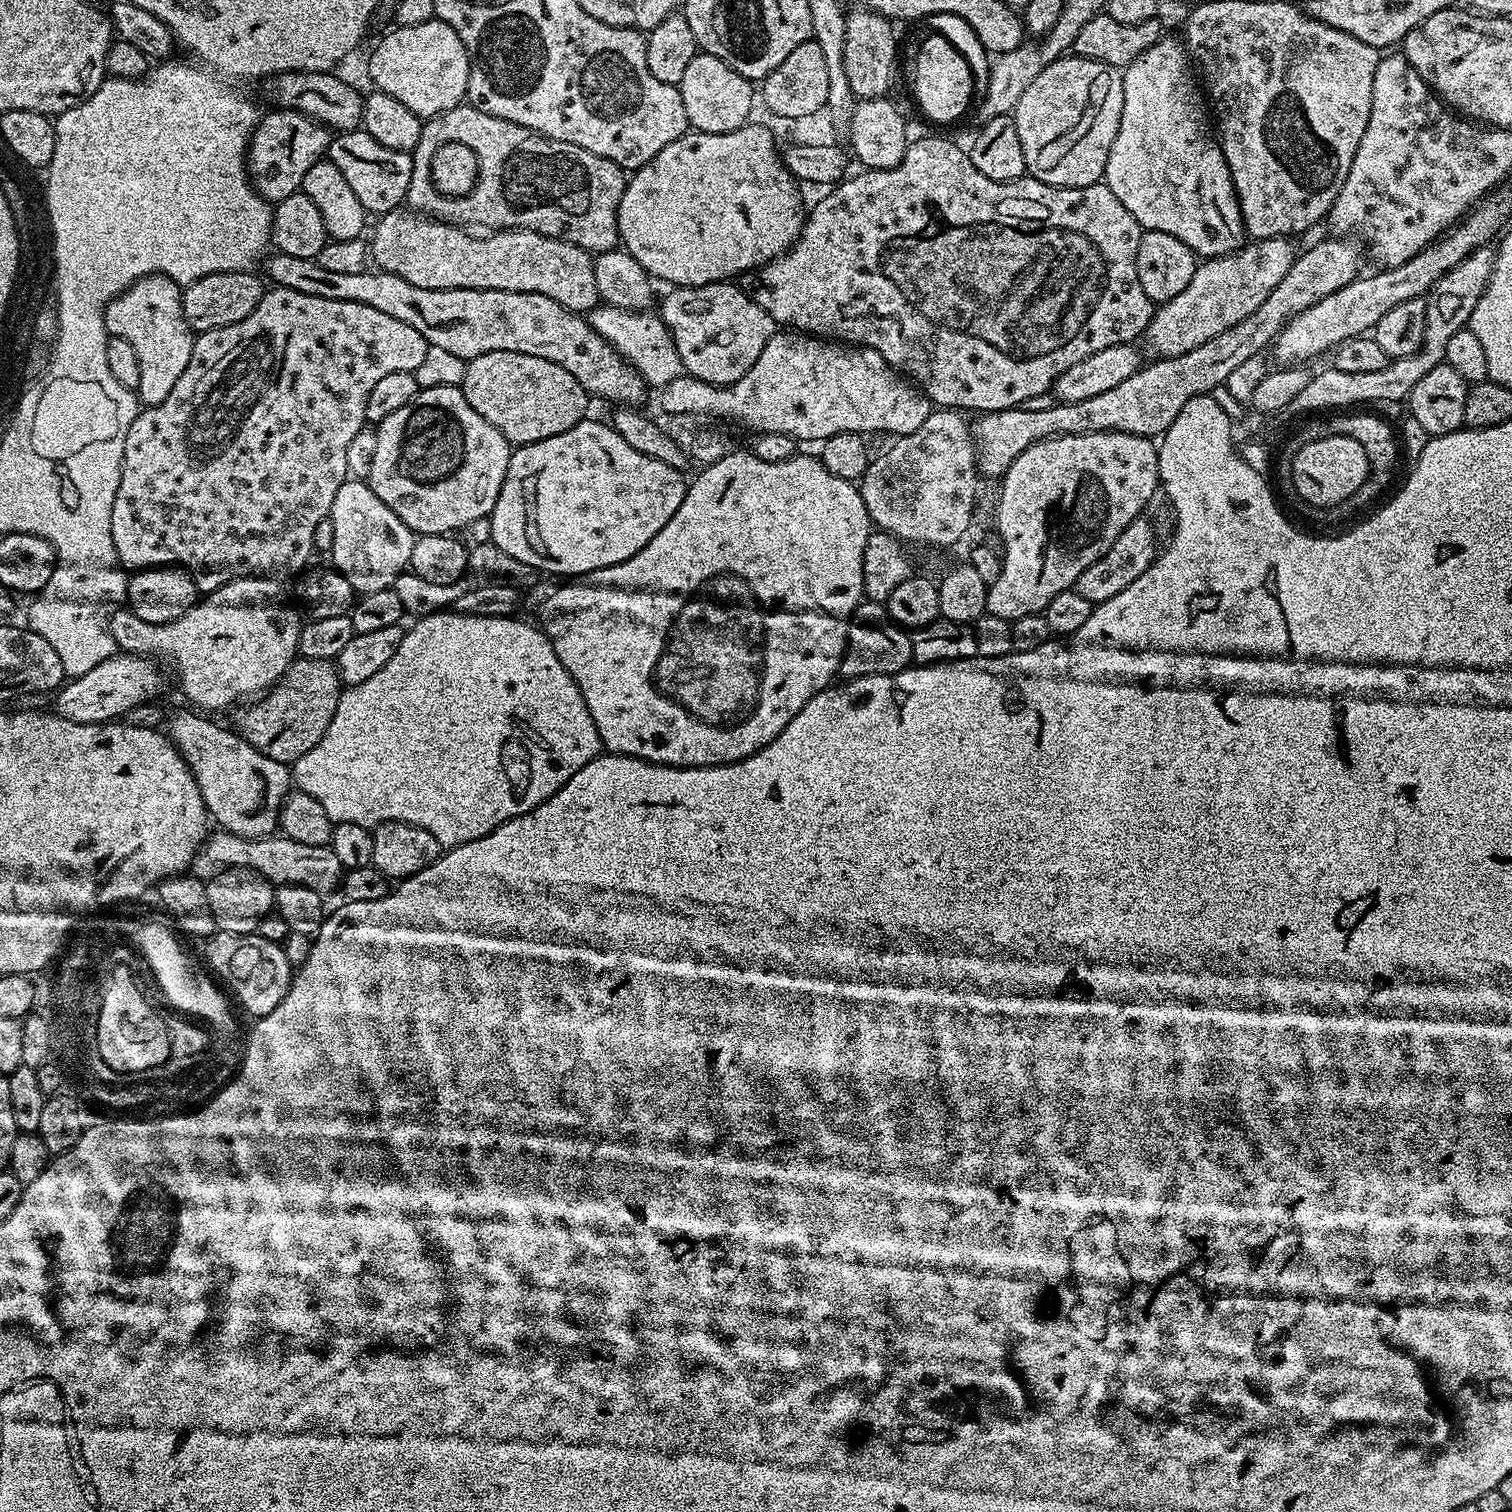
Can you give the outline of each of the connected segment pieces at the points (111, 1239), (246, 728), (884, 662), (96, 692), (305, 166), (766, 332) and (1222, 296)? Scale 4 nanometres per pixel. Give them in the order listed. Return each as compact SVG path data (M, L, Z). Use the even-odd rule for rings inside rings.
M144 1180L144 1184L136 1184L124 1200L120 1200L120 1212L116 1212L116 1220L112 1220L112 1228L108 1228L108 1256L112 1256L112 1272L120 1276L120 1280L144 1280L144 1276L160 1276L160 1272L168 1272L168 1260L172 1260L172 1252L176 1252L176 1244L180 1244L180 1196L176 1192L168 1192L160 1180Z
M297 658L273 688L239 709L235 731L243 740L250 742L254 750L266 754L266 758L291 766L306 754L306 750L314 750L314 746L318 746L318 738L326 734L326 726L330 726L334 718L334 710L338 710L341 691L340 675L333 661Z
M865 599L848 621L848 650L840 663L839 675L851 678L873 676L876 672L891 674L901 672L912 663L911 635L888 617L888 609L883 603Z
M117 654L98 662L94 670L86 674L73 676L55 693L55 715L70 722L83 724L106 724L119 721L127 712L139 704L146 704L157 699L164 680L160 677L157 661L146 656Z
M289 108L265 111L248 142L248 174L253 188L269 202L290 198L301 191L304 179L314 162L325 159L333 133L306 114Z
M721 282L697 288L673 287L669 291L672 293L665 298L664 305L658 308L658 315L669 328L678 354L685 363L687 375L701 379L704 383L723 386L742 378L754 366L754 362L758 361L771 336L778 331L772 315L762 310L762 306L758 306L758 302L754 302L743 287L735 288L734 285L732 282Z
M1275 236L1269 240L1252 240L1245 243L1244 247L1236 252L1230 253L1229 256L1213 256L1205 259L1203 262L1197 263L1194 270L1194 278L1190 278L1190 286L1186 286L1186 290L1182 290L1182 294L1177 294L1175 298L1170 298L1166 303L1159 305L1152 313L1152 320L1148 323L1148 328L1144 331L1142 344L1145 344L1156 358L1166 356L1181 356L1190 350L1194 350L1198 346L1202 346L1202 342L1210 342L1210 338L1218 338L1218 334L1222 334L1222 330L1230 330L1230 326L1238 326L1238 322L1242 322L1242 318L1246 318L1246 314L1254 314L1254 310L1258 310L1258 306L1262 306L1262 302L1266 302L1266 294L1270 294L1270 290L1274 290L1274 286L1278 286L1278 282L1282 282L1282 278L1286 278L1286 270L1290 270L1294 259L1294 244L1291 239L1283 236Z

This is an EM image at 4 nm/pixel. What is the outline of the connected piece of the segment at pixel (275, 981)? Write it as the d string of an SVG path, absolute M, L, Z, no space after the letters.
M219 930L207 937L205 944L208 945L204 948L204 956L208 959L209 966L224 979L223 987L233 997L236 995L240 999L241 1006L252 1018L268 1016L270 1010L274 1010L278 1002L286 998L292 985L294 969L281 945L270 942L255 932L234 934Z

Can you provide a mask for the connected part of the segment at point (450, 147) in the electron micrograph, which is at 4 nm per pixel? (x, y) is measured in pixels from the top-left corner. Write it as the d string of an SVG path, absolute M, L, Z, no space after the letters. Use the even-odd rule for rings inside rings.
M462 102L454 110L424 120L422 138L410 155L412 173L407 207L433 220L447 220L461 226L477 224L480 230L525 228L577 244L593 254L611 252L620 244L618 206L626 183L625 169L610 162L610 158L582 150L582 146L554 142L526 126L518 126L518 122L506 122L506 118L486 114ZM443 148L448 155L444 164L439 160Z

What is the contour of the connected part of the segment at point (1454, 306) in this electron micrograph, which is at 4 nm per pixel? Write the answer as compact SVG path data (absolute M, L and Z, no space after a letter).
M1491 247L1479 248L1470 253L1454 270L1442 274L1438 282L1428 292L1426 297L1426 322L1424 323L1424 337L1422 346L1414 354L1397 356L1389 359L1382 370L1366 370L1346 374L1342 370L1328 366L1325 372L1316 372L1312 380L1298 394L1295 402L1297 409L1308 412L1311 408L1316 410L1348 410L1353 406L1372 406L1375 400L1400 400L1407 401L1408 396L1418 386L1418 382L1425 374L1430 374L1434 366L1444 363L1446 345L1450 338L1458 334L1463 328L1469 327L1474 306L1478 306L1478 298L1482 298L1485 289L1488 288L1488 279L1494 270L1496 261L1495 251Z

